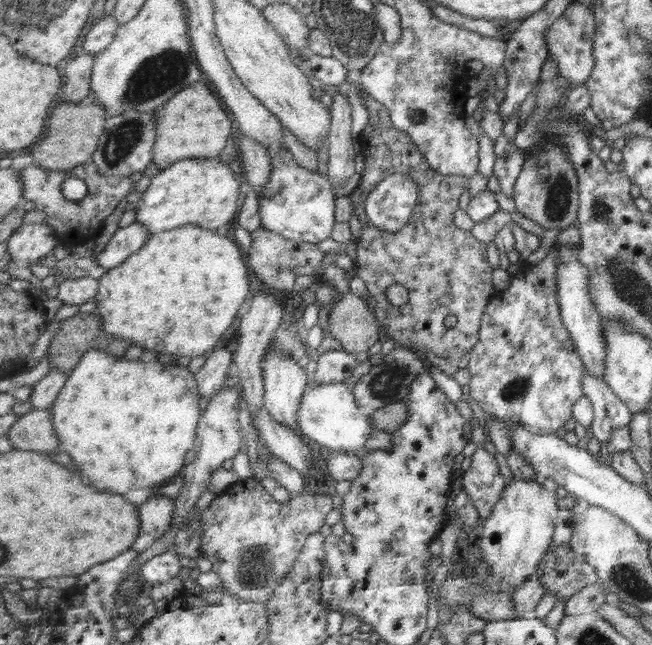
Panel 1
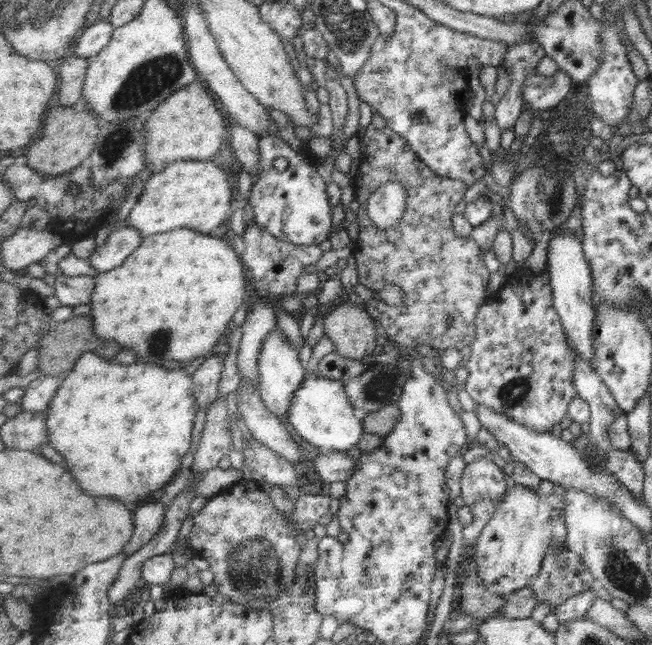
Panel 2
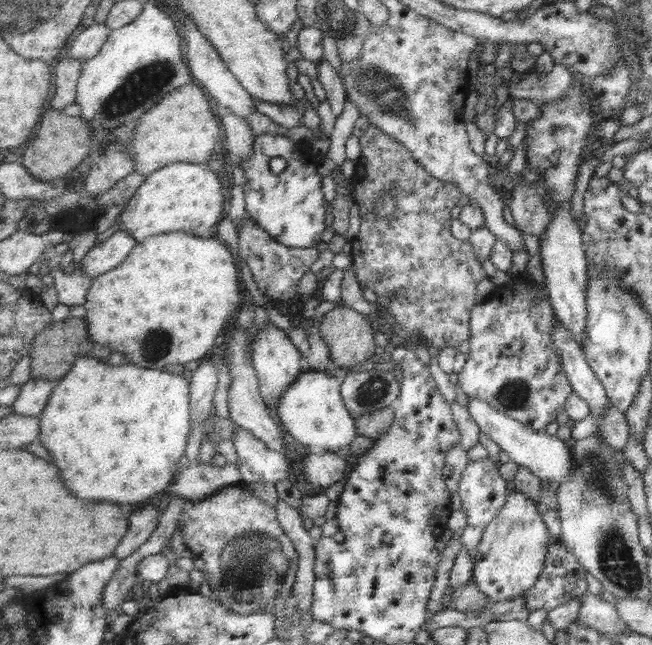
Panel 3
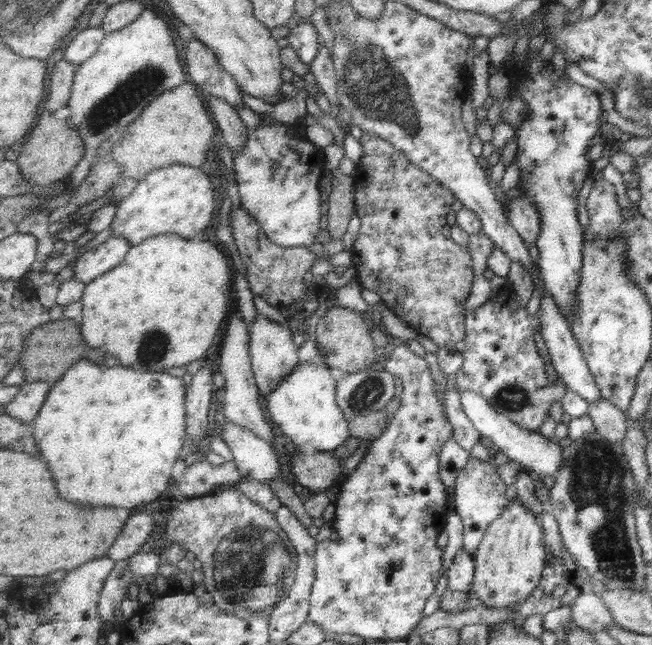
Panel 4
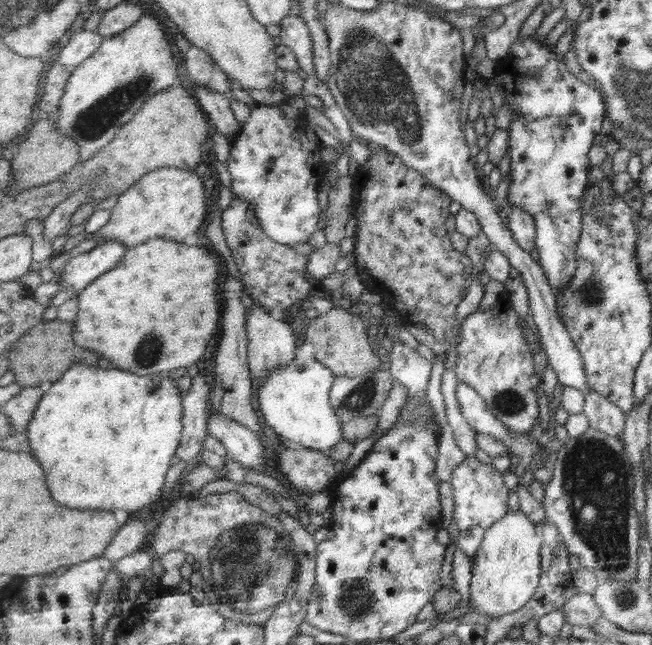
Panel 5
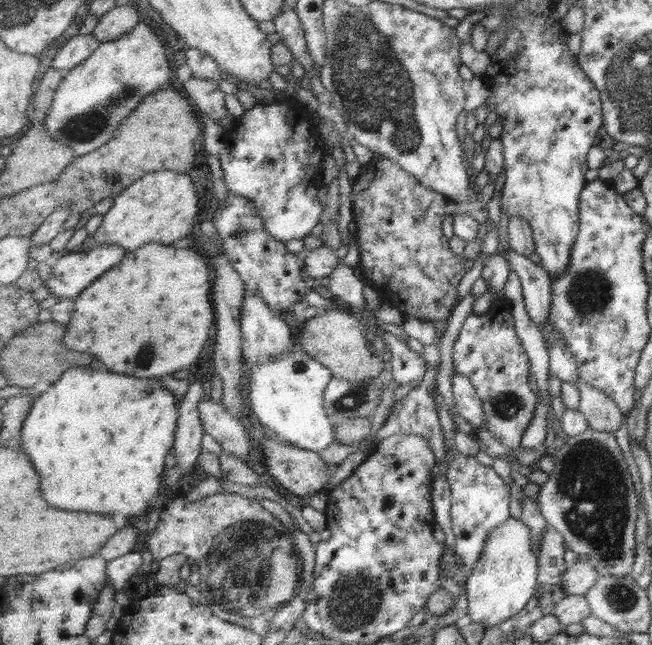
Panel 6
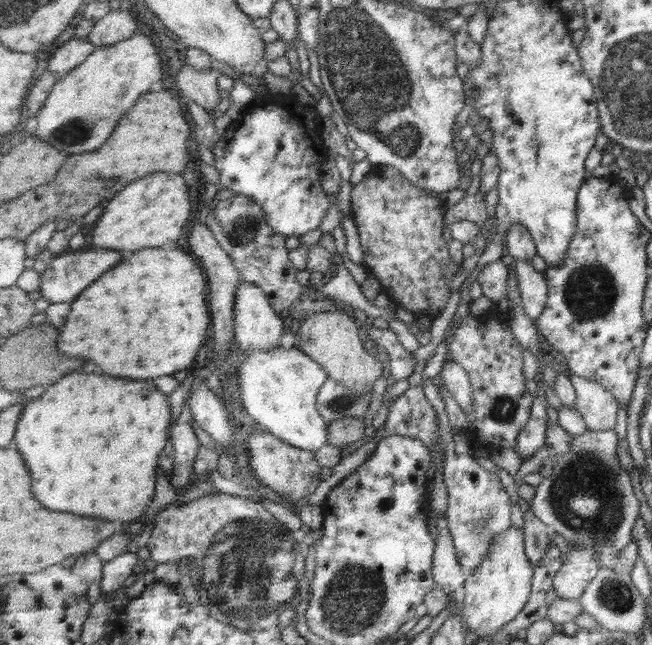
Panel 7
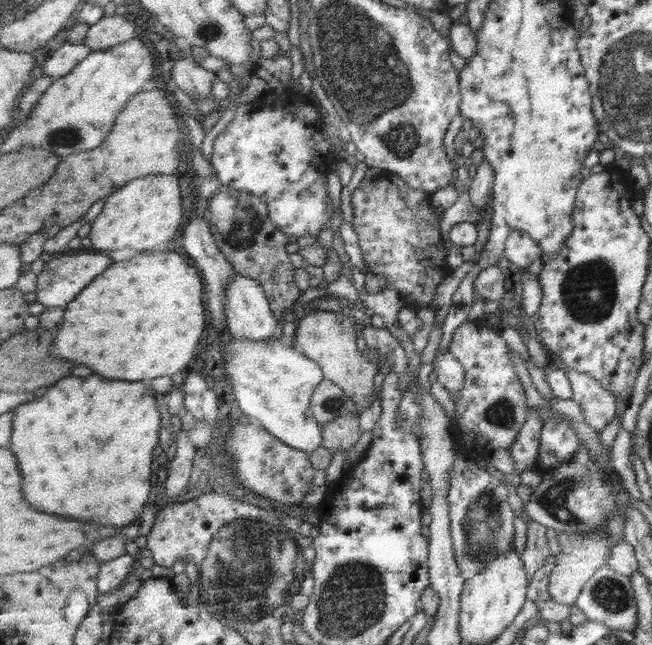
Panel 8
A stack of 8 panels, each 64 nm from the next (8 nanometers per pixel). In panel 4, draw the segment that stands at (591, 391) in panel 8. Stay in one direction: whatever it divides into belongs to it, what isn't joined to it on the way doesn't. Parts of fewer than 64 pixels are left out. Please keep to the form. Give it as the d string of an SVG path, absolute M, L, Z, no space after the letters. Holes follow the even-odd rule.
M599 400L594 404L587 404L587 415L593 421L595 432L611 444L619 444L625 436L625 412L611 405L607 400Z

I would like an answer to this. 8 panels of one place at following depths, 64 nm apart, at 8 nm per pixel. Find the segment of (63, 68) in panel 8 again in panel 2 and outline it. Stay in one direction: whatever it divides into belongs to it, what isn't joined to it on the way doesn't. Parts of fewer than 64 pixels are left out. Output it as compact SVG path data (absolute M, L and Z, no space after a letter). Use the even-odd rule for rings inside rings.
M98 20L75 42L72 56L95 58L111 42L115 28L110 20Z

